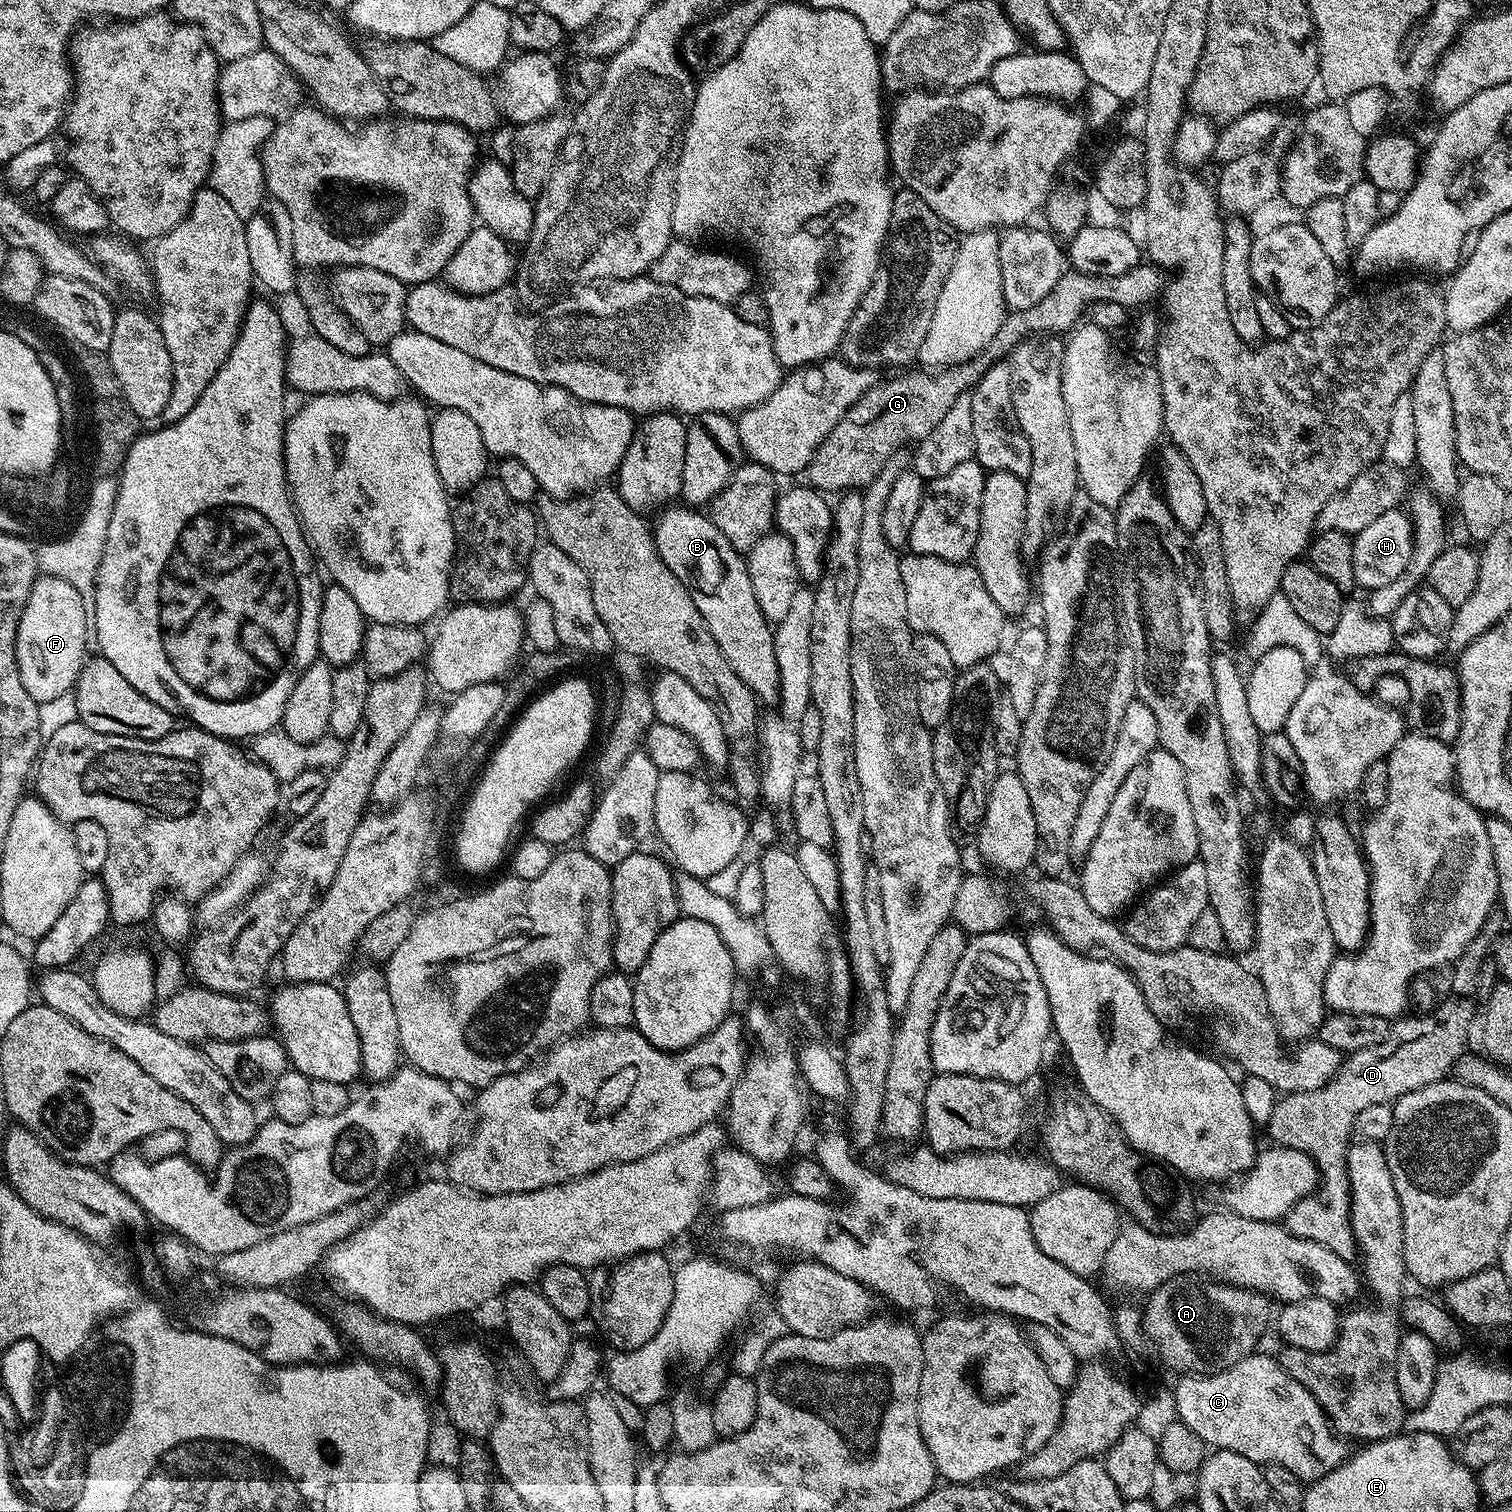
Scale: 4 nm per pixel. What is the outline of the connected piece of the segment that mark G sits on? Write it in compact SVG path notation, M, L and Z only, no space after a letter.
M1142 262L1126 274L1113 276L1087 276L1085 272L1065 271L1049 296L1037 305L1020 312L1009 311L1002 326L998 326L998 334L994 334L983 353L973 360L937 372L904 370L893 375L896 376L893 380L881 379L866 394L862 394L862 398L858 398L858 402L854 402L854 406L850 406L850 410L840 419L838 426L830 430L822 446L818 446L806 469L807 483L821 494L863 490L895 452L901 451L902 446L908 446L904 444L911 445L924 440L926 434L930 434L930 430L942 422L946 410L950 410L950 406L954 406L960 396L971 393L989 366L997 360L1011 357L1012 351L1023 340L1041 334L1071 333L1096 303L1112 303L1128 310L1140 308L1151 300L1159 301L1165 283L1165 273L1151 262Z

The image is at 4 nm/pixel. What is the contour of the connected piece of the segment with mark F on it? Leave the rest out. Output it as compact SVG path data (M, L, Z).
M41 575L32 583L30 598L22 610L16 631L18 674L22 674L22 686L26 686L26 694L30 694L30 698L34 698L41 706L47 706L51 700L62 699L67 692L69 695L75 689L76 679L84 665L88 640L90 644L90 613L83 608L81 595L62 578Z

